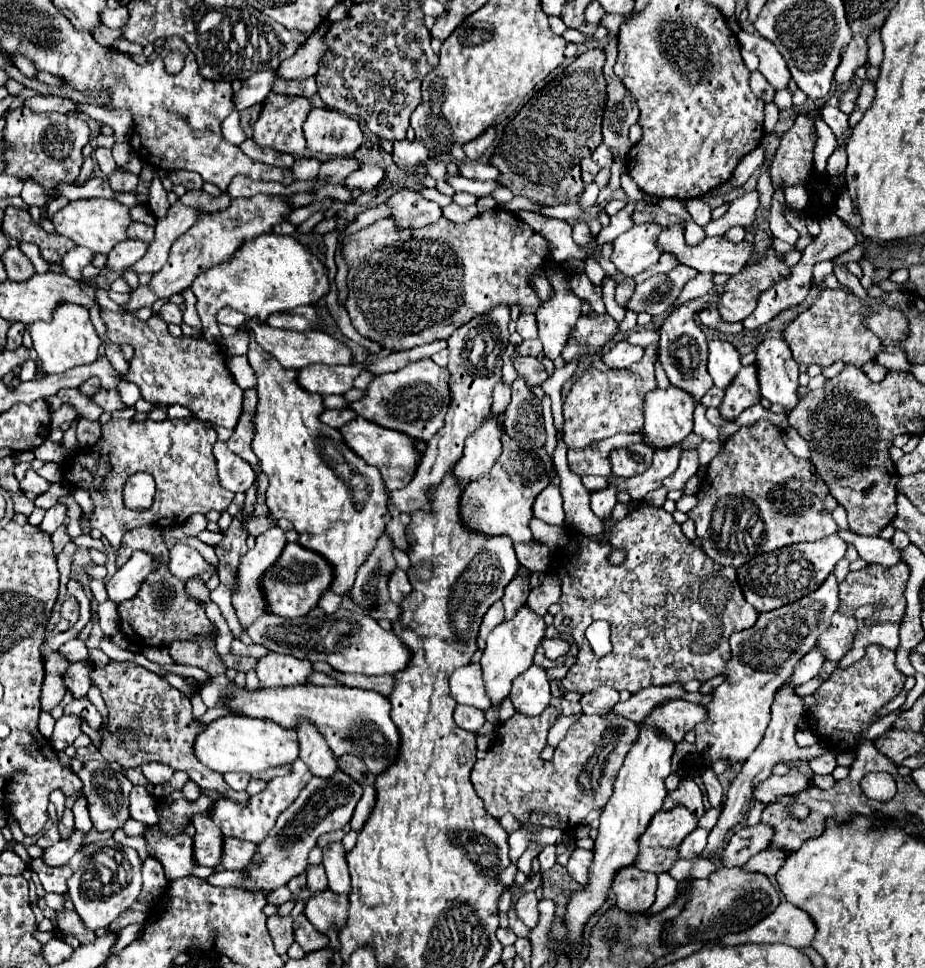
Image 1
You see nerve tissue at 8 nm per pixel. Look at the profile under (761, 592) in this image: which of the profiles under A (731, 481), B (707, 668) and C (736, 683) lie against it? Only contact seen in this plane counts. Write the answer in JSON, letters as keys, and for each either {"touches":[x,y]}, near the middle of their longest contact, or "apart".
{"A":{"touches":[785,546]},"B":{"touches":[743,594]},"C":{"touches":[799,598]}}

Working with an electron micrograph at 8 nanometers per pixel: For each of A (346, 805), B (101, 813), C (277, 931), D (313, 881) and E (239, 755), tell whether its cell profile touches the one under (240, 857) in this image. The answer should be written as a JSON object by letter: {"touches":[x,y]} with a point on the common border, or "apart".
{"A":{"touches":[253,857]},"B":"apart","C":"apart","D":"apart","E":"apart"}

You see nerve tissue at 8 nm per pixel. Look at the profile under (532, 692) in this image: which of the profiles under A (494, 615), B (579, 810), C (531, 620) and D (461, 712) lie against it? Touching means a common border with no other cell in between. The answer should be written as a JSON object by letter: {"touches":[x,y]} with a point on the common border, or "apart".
{"A":"apart","B":{"touches":[532,715]},"C":{"touches":[517,676]},"D":"apart"}

